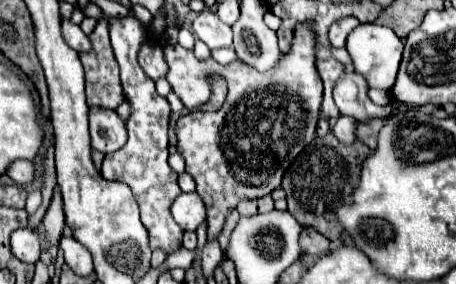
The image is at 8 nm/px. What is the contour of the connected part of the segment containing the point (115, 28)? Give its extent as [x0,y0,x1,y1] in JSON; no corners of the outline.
[100,16,182,256]

